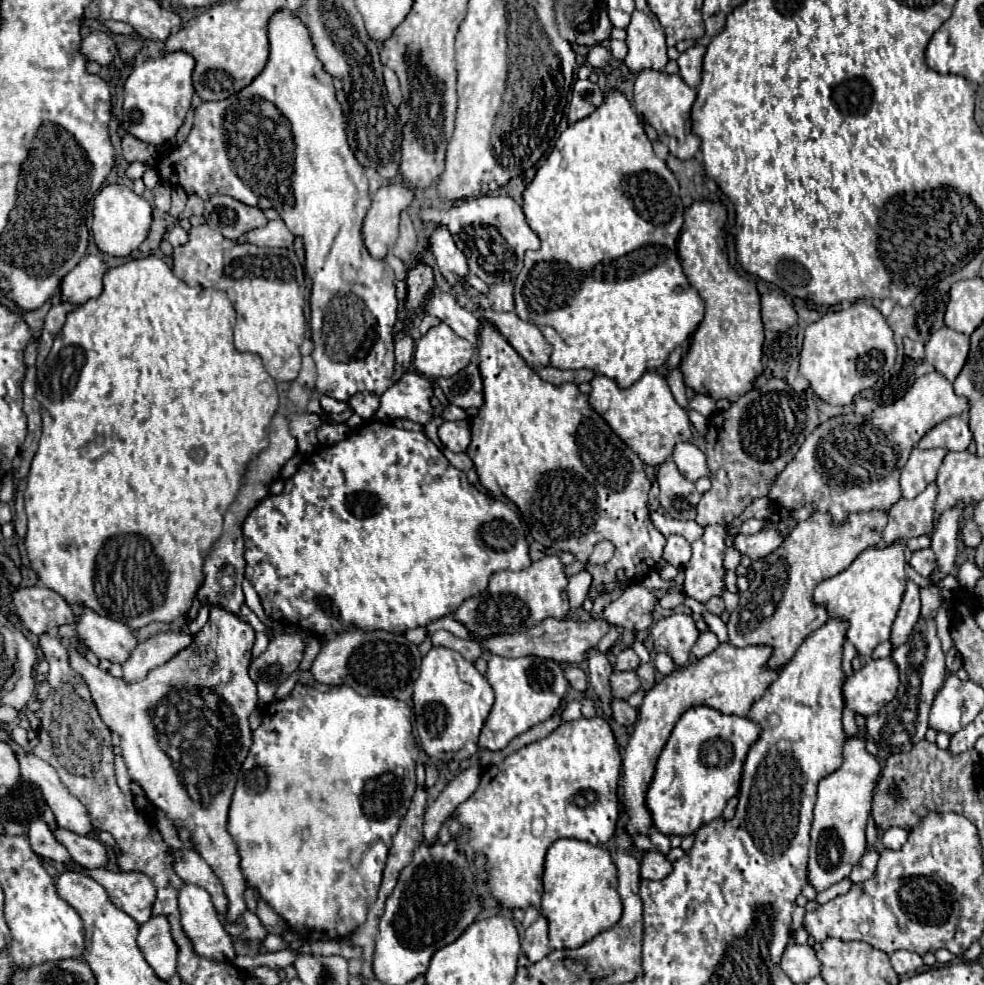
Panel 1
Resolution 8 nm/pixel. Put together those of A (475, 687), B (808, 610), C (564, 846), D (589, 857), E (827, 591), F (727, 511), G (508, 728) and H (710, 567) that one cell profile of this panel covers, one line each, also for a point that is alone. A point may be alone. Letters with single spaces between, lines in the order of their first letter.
A
B
C D
E
F
G
H

